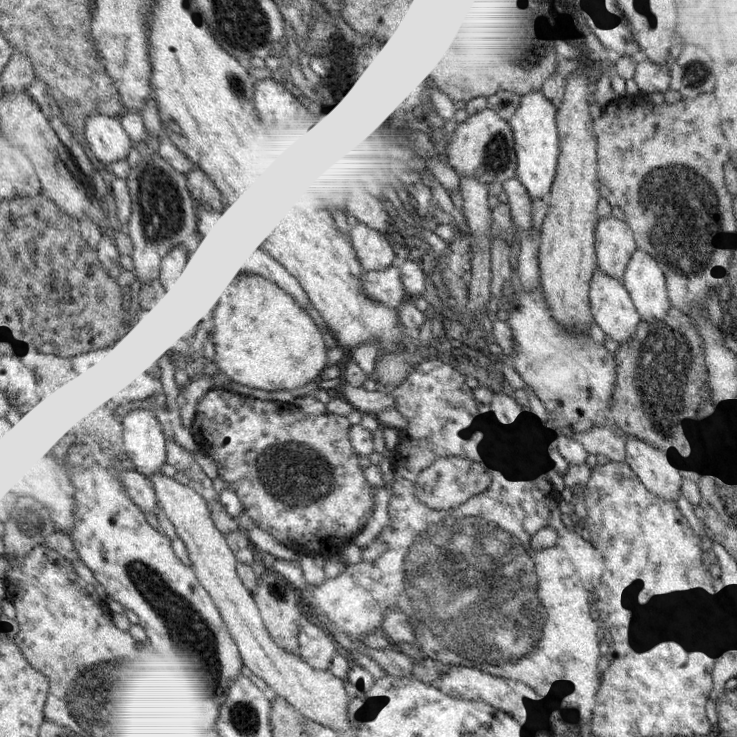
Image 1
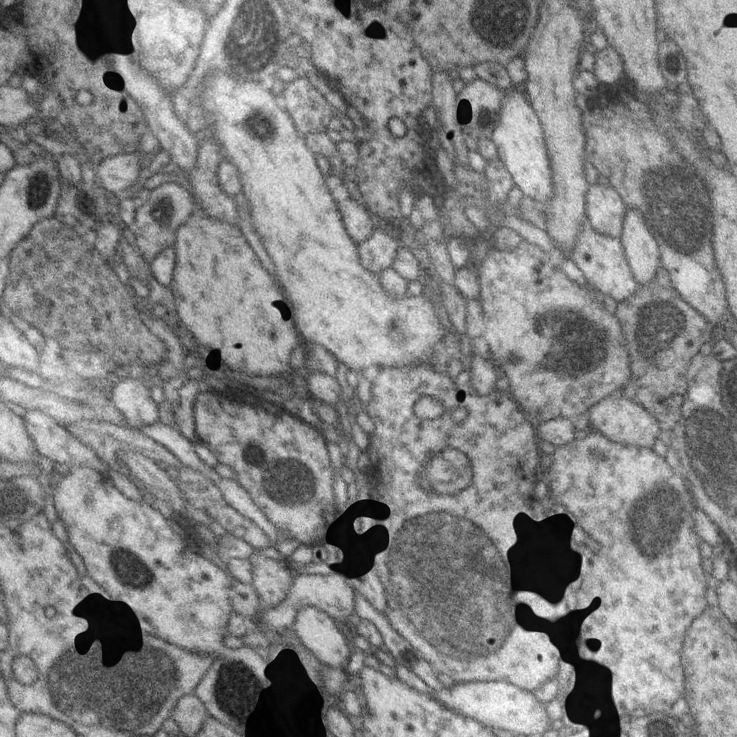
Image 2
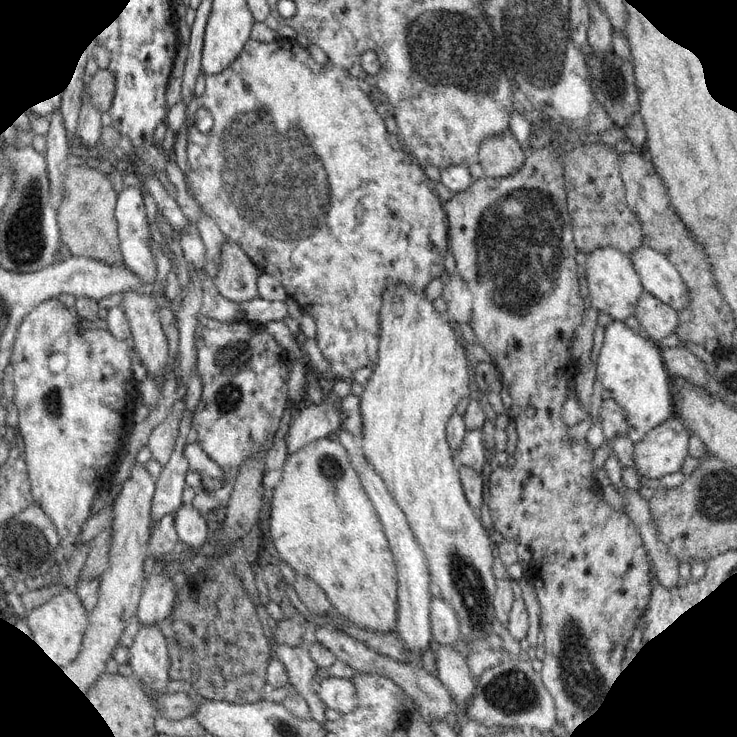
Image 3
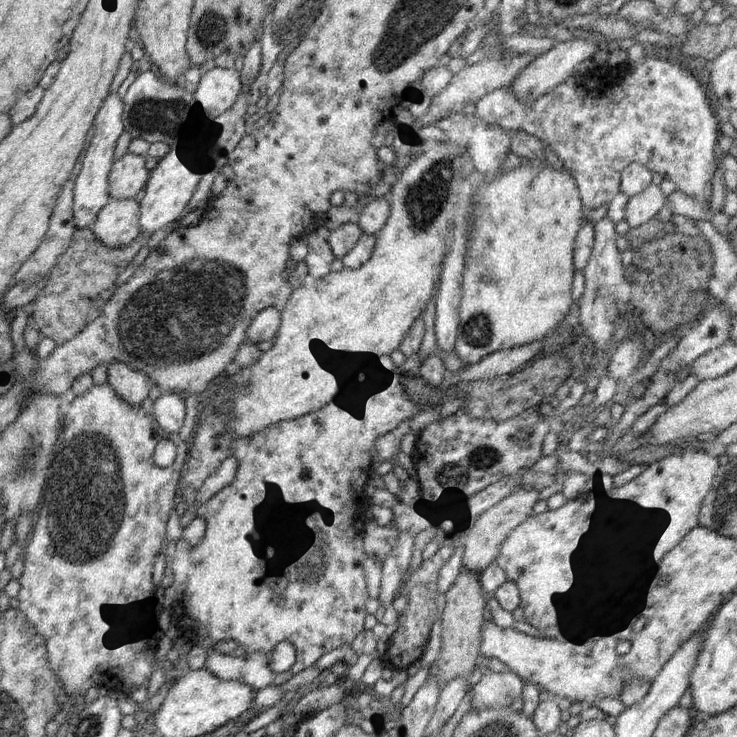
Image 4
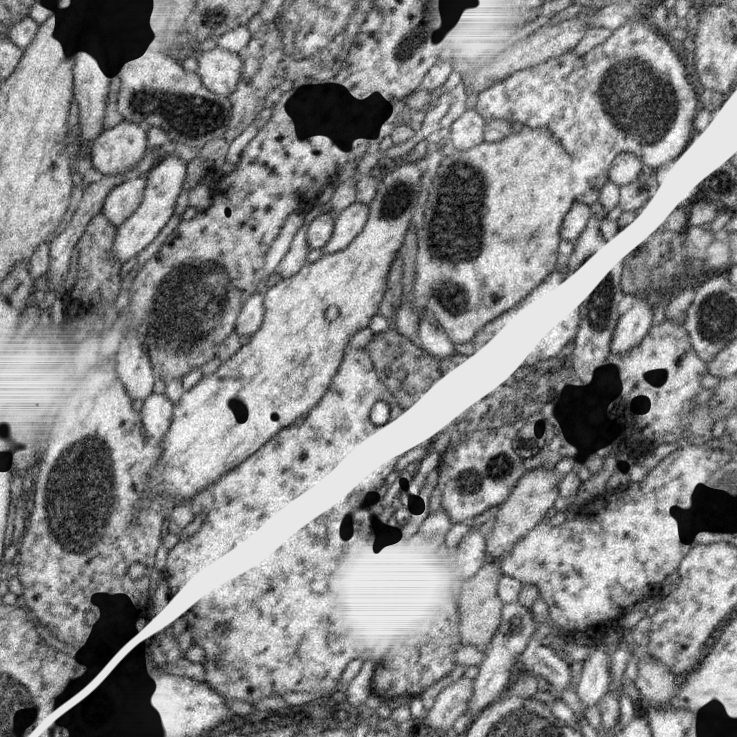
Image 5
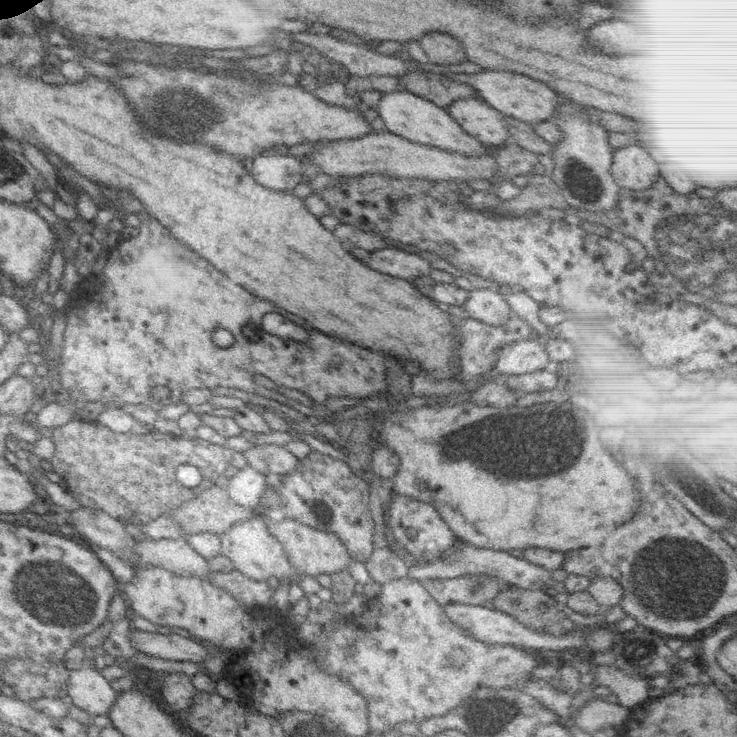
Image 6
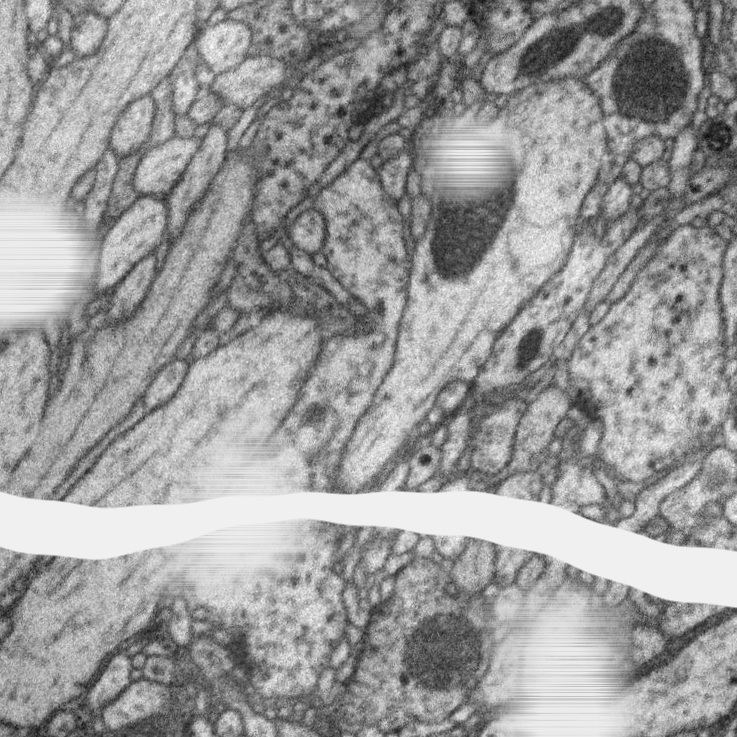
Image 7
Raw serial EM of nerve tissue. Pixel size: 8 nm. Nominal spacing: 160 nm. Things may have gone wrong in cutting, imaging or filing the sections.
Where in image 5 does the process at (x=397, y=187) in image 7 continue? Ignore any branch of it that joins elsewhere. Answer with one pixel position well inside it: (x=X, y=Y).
(x=350, y=223)

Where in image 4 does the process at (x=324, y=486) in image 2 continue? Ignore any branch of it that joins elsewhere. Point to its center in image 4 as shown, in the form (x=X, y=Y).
(x=458, y=456)

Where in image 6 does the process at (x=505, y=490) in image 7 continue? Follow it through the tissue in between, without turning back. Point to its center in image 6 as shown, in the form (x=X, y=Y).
(x=248, y=546)

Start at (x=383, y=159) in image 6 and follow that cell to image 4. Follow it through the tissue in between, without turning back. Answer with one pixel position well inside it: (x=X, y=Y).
(x=132, y=386)

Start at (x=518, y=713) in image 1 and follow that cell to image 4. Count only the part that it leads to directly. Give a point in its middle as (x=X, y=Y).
(x=200, y=705)

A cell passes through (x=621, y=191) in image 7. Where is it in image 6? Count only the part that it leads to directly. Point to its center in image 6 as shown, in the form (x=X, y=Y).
(x=461, y=559)

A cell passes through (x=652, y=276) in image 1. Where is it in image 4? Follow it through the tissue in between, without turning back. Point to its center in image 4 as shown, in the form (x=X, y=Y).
(x=91, y=196)

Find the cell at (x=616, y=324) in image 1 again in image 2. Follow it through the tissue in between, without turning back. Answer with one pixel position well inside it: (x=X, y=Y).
(x=601, y=259)

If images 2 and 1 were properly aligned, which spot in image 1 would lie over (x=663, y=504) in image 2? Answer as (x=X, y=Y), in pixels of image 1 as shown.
(x=687, y=536)

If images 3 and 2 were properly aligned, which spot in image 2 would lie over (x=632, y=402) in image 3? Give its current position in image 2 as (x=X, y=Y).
(x=516, y=152)

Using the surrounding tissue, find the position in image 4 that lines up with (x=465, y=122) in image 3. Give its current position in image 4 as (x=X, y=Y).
(x=127, y=450)

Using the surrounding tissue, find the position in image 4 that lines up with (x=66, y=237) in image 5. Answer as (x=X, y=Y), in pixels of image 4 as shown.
(x=60, y=241)

